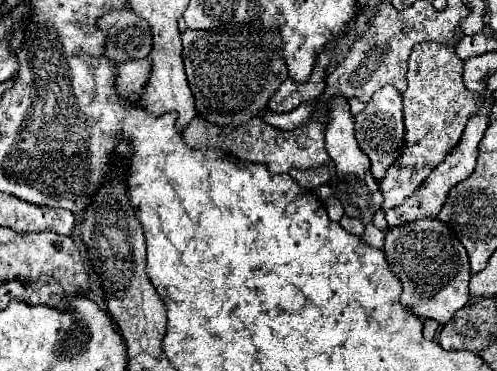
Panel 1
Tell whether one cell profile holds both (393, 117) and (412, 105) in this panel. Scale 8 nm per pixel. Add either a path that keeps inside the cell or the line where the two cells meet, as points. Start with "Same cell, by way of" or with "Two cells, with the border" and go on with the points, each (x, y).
Two cells, with the border (379, 181), (383, 178), (384, 173), (387, 173), (391, 164), (397, 160), (403, 147), (403, 103), (400, 93)

